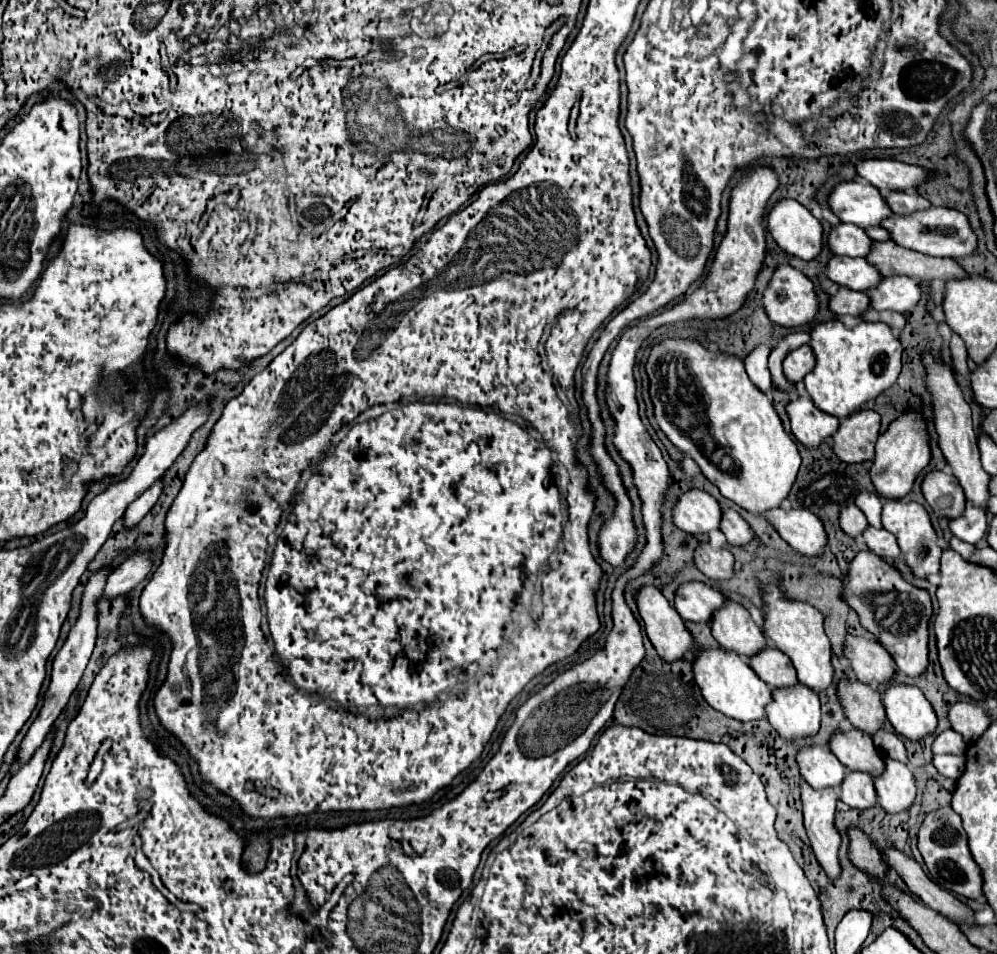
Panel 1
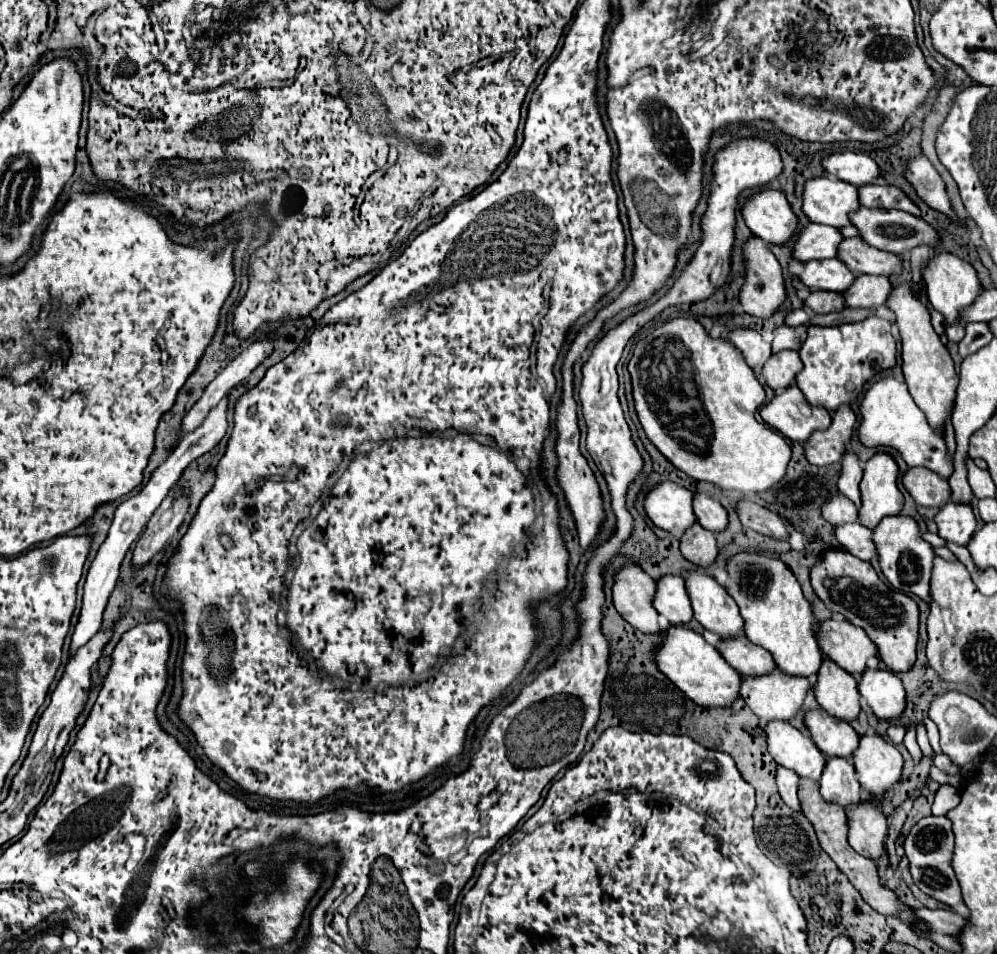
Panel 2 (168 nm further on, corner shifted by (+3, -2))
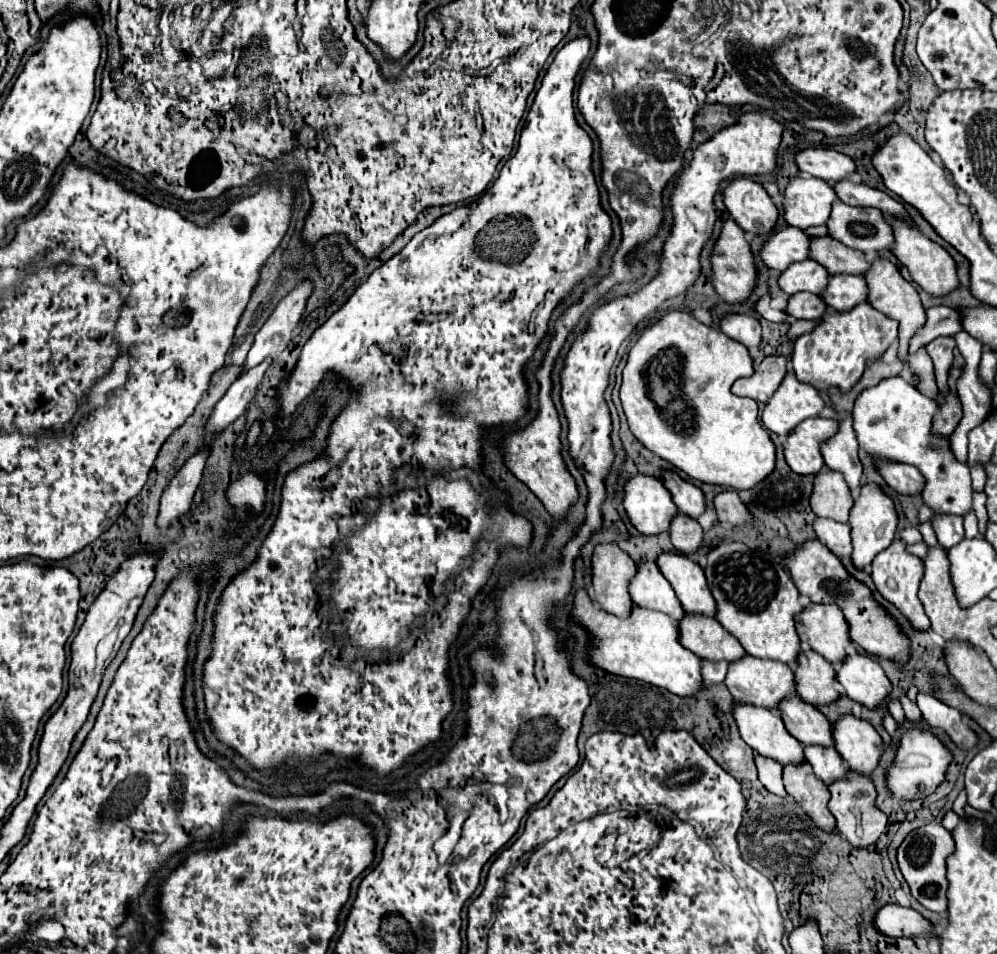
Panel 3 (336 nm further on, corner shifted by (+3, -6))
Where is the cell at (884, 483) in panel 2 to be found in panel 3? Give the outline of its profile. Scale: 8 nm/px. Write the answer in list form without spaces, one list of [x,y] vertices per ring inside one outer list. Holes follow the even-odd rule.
[[[874,483],[864,485],[860,491],[860,497],[854,501],[854,507],[850,511],[852,565],[858,571],[864,571],[872,563],[872,559],[894,541],[896,523],[898,523],[898,517],[896,517],[896,509],[894,509],[892,499],[888,495],[884,495],[884,491],[878,485],[874,485]]]

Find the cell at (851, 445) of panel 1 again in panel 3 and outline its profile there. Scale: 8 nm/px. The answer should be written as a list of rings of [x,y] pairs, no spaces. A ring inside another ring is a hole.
[[[806,419],[796,427],[784,443],[784,459],[788,467],[798,475],[814,475],[824,467],[820,455],[820,443],[832,437],[838,431],[838,423],[834,419]]]

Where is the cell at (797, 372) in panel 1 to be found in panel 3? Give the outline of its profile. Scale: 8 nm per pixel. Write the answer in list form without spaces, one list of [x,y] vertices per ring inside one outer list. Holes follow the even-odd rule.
[[[766,357],[750,377],[734,381],[732,393],[738,397],[750,397],[758,403],[766,403],[786,375],[786,361],[786,357]]]

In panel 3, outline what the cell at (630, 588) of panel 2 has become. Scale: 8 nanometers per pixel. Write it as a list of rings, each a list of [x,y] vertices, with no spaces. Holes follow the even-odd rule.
[[[616,543],[596,545],[592,557],[592,587],[600,607],[620,619],[626,619],[632,609],[628,581],[634,577],[636,563]]]

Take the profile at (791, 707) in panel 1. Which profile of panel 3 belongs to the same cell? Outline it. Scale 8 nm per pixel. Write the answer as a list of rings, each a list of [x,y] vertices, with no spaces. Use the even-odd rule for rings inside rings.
[[[744,655],[742,659],[736,659],[734,663],[728,665],[728,673],[726,673],[724,683],[726,683],[726,687],[734,699],[756,705],[756,707],[766,707],[766,709],[774,709],[780,699],[784,699],[790,693],[796,693],[794,673],[788,665],[772,661],[772,659],[770,661],[768,659],[756,659],[750,655]]]

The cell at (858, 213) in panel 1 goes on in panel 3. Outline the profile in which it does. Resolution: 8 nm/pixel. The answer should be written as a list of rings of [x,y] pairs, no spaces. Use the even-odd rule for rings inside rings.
[[[796,177],[784,189],[784,221],[792,227],[806,229],[824,225],[830,207],[838,199],[830,183],[814,177]]]

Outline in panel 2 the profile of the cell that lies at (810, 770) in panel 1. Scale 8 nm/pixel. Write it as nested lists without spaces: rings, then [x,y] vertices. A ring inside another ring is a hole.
[[[768,721],[764,731],[768,735],[768,751],[778,765],[792,769],[802,779],[818,781],[822,777],[826,755],[810,737],[802,735],[786,721]]]

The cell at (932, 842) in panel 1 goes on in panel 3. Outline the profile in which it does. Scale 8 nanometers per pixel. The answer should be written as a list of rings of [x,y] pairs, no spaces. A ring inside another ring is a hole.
[[[928,823],[924,827],[914,829],[906,835],[902,845],[898,847],[898,867],[914,895],[926,909],[934,913],[946,911],[946,859],[954,851],[954,837],[940,825],[940,823]]]

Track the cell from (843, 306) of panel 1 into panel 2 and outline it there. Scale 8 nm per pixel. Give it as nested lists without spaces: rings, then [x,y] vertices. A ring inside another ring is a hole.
[[[812,291],[812,295],[804,301],[814,313],[840,313],[846,309],[846,303],[842,301],[842,293],[834,291]]]

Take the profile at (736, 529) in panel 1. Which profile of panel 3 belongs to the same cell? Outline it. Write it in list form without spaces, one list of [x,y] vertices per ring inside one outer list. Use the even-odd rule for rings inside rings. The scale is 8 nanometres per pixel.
[[[670,469],[662,471],[660,479],[666,485],[666,489],[670,491],[670,495],[674,497],[674,503],[676,503],[678,511],[682,511],[682,513],[686,513],[694,519],[704,511],[704,493],[696,485],[680,479]]]

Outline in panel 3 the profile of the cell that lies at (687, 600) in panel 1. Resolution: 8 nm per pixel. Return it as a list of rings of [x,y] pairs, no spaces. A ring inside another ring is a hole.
[[[654,561],[638,563],[638,571],[630,581],[628,591],[632,601],[640,607],[662,611],[670,615],[674,621],[680,621],[684,617],[684,609],[676,593],[672,591],[670,583],[666,583]]]

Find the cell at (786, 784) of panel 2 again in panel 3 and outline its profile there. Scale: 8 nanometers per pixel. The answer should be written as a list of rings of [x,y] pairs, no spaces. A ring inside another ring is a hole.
[[[754,753],[754,763],[758,767],[758,777],[760,777],[762,785],[770,793],[786,797],[788,793],[784,791],[784,785],[782,785],[782,765],[776,763],[774,759],[766,759],[764,755],[758,755],[758,753]]]

